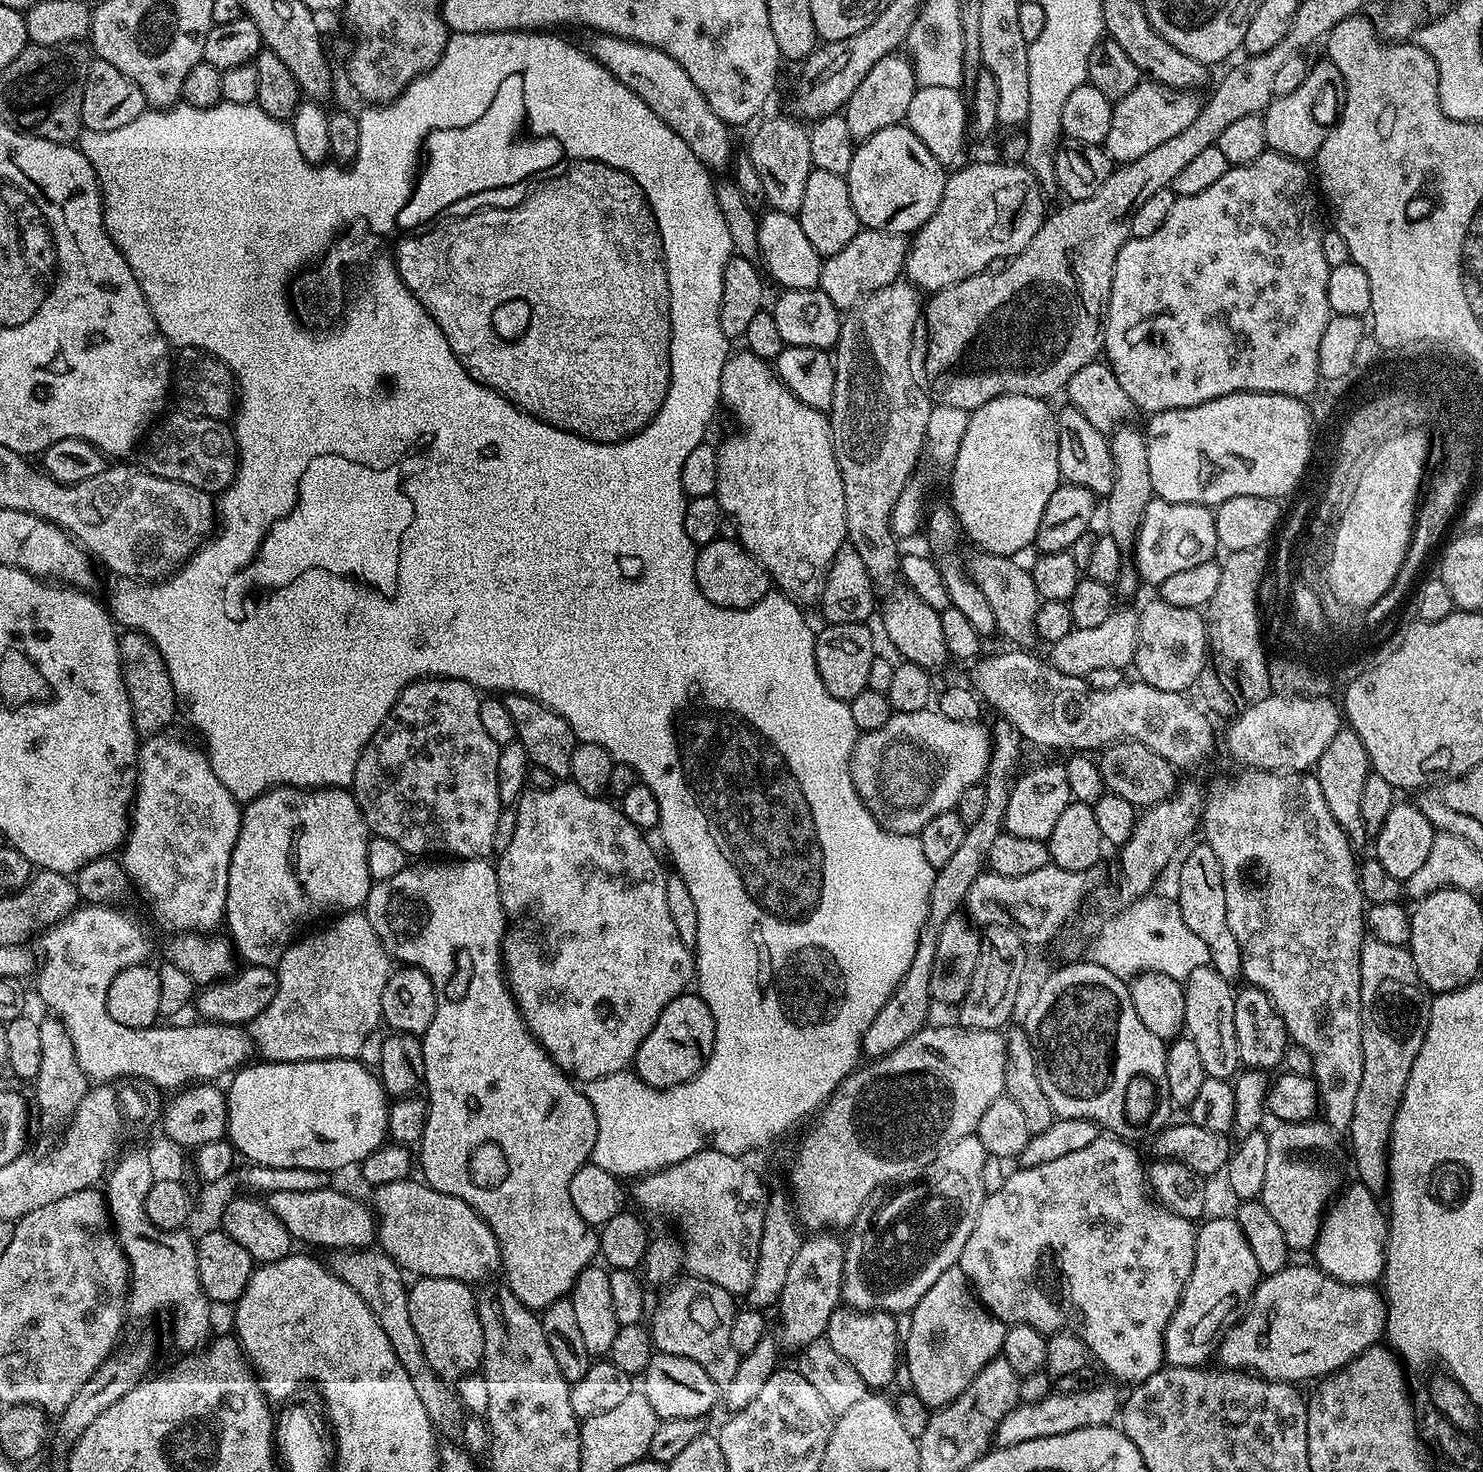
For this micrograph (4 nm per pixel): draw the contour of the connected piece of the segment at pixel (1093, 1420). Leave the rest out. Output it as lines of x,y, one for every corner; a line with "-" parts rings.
1108,1383
1109,1385
1099,1384
1089,1387
1087,1390
1060,1390
1055,1394
1049,1394
1044,1400
1021,1403
1012,1408
1010,1414
1006,1414
1006,1418
1002,1418
1002,1422
998,1422
994,1437
995,1443
999,1447
1009,1448
1018,1446
1018,1442
1046,1438
1054,1434
1070,1434
1070,1430
1093,1428
1099,1424
1115,1421
1118,1409
1122,1404
1121,1393
1116,1393
1111,1388
1111,1386
1113,1387
1111,1383

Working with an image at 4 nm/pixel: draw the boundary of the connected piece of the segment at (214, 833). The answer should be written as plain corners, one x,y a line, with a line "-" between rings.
168,734
147,737
138,748
138,775
136,777
136,790
134,799
130,805
130,827
128,835
122,845
122,851
118,859
128,873
128,879
133,885
136,884
144,891
144,896
148,900
153,900
156,904
172,904
172,920
180,927
183,933
190,934
212,934
217,931
216,927
221,927
224,918
224,907
228,897
228,875
230,874
230,858
234,854
234,842
238,842
238,830
240,829
241,805
218,782
218,774
210,766
207,755
199,747
191,748
188,744
183,744
180,740
171,740

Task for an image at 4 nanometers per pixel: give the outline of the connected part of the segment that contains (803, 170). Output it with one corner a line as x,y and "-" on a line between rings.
789,116
761,119
755,125
756,133
746,148
746,154
758,170
767,207
778,212
796,214
802,206
802,197
806,195
806,178
810,178
813,166
810,158
809,129
799,119

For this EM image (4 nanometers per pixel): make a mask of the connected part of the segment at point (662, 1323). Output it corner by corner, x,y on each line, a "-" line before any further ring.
689,1275
688,1280
684,1279
677,1279
671,1285
672,1293
652,1316
652,1347
656,1352
698,1362
717,1386
726,1385
734,1378
734,1370
738,1370
741,1357
730,1343
731,1323
738,1311
737,1301
732,1293
722,1290
722,1286
714,1286
714,1282
706,1282
693,1275

